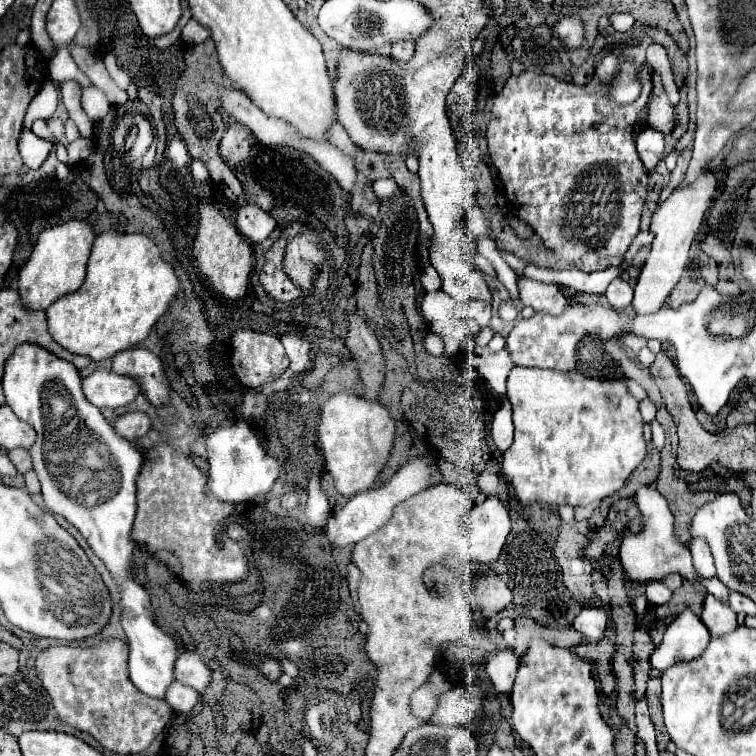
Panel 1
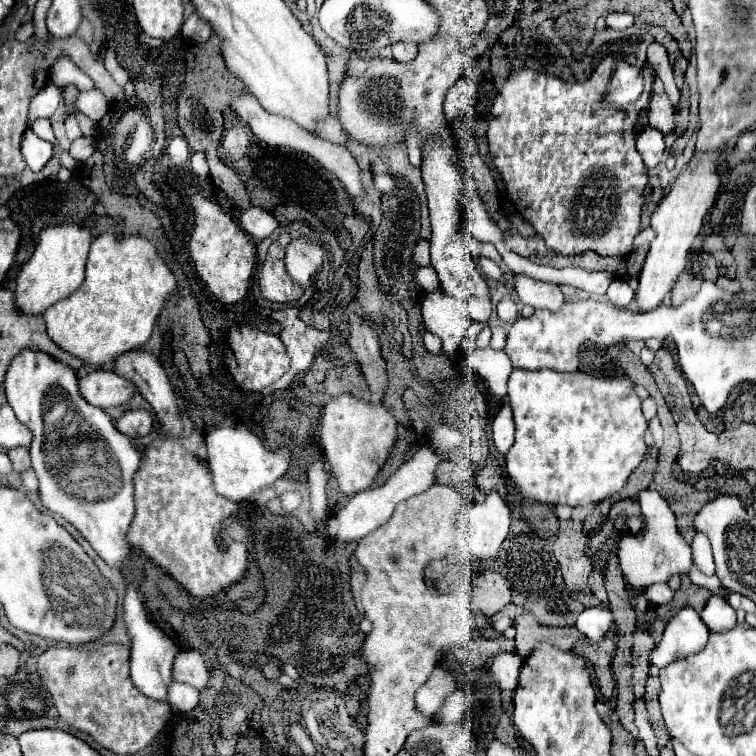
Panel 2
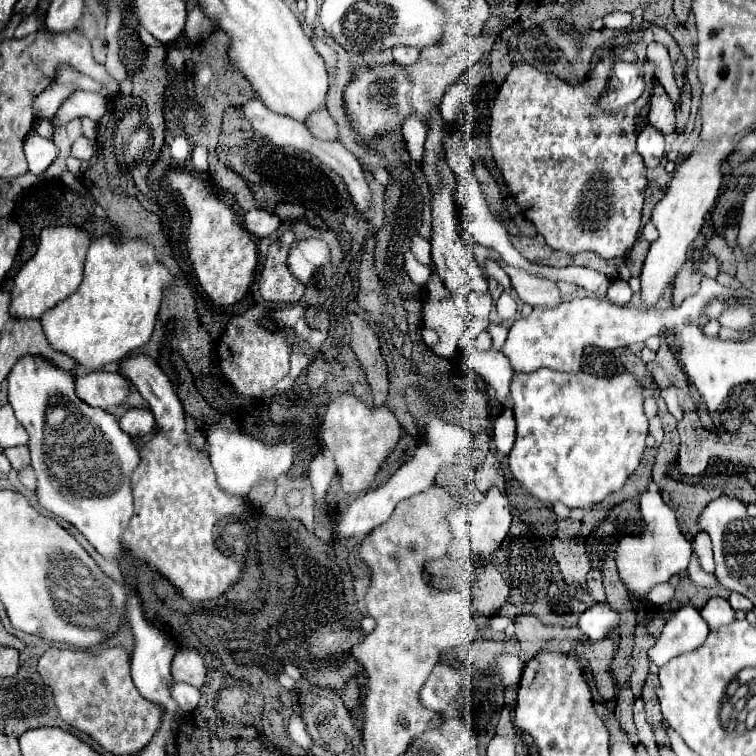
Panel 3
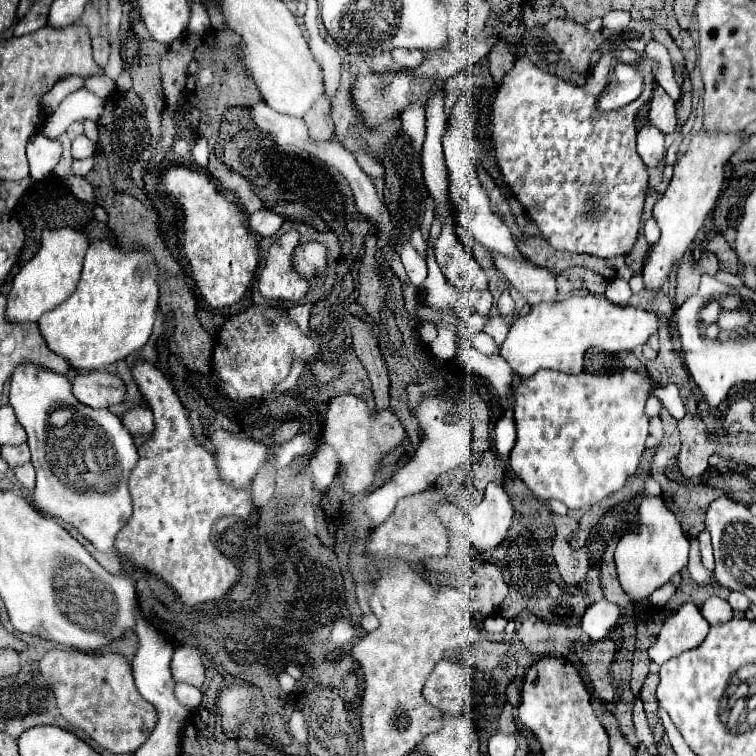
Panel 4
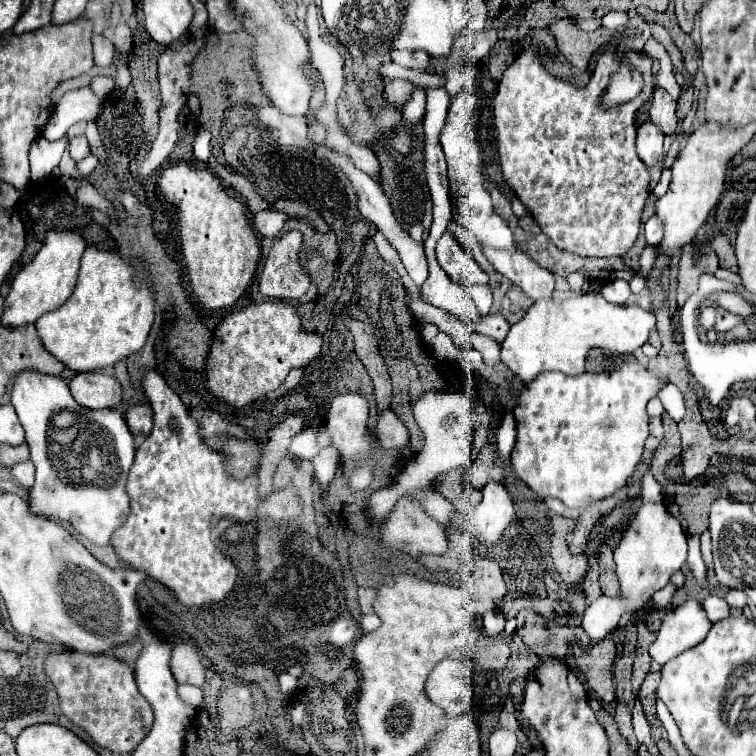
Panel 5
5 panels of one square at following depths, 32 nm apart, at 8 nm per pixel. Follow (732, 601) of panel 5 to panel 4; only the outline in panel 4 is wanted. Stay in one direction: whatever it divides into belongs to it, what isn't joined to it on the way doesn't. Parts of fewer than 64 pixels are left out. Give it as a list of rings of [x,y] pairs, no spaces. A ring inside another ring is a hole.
[[[730,592],[728,602],[730,602],[730,606],[732,606],[734,610],[742,610],[742,612],[746,612],[746,610],[750,608],[750,600],[748,600],[742,592]]]

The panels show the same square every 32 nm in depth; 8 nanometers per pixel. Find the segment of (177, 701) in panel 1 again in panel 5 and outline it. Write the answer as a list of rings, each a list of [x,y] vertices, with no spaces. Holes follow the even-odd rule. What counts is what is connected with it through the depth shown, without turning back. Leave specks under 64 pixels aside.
[[[178,684],[178,696],[184,704],[192,706],[192,708],[198,708],[200,702],[202,702],[202,690],[196,688],[196,686],[190,686],[190,684]]]

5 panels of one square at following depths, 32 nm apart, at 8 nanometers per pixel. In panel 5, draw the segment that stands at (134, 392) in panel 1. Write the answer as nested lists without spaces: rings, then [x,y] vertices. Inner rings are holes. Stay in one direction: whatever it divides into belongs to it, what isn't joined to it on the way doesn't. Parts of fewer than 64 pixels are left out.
[[[80,372],[70,380],[74,400],[86,408],[112,408],[122,400],[122,386],[114,376],[104,372]]]

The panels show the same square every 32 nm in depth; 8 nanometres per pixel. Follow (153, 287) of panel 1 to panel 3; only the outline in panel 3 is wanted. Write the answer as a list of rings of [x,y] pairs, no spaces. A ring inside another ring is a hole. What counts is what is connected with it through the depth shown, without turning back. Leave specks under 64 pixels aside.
[[[110,234],[100,236],[90,244],[84,280],[78,290],[44,312],[42,324],[46,338],[56,350],[72,356],[80,366],[100,370],[150,340],[164,292],[172,284],[174,278],[158,262],[152,244],[140,238],[120,242]]]

